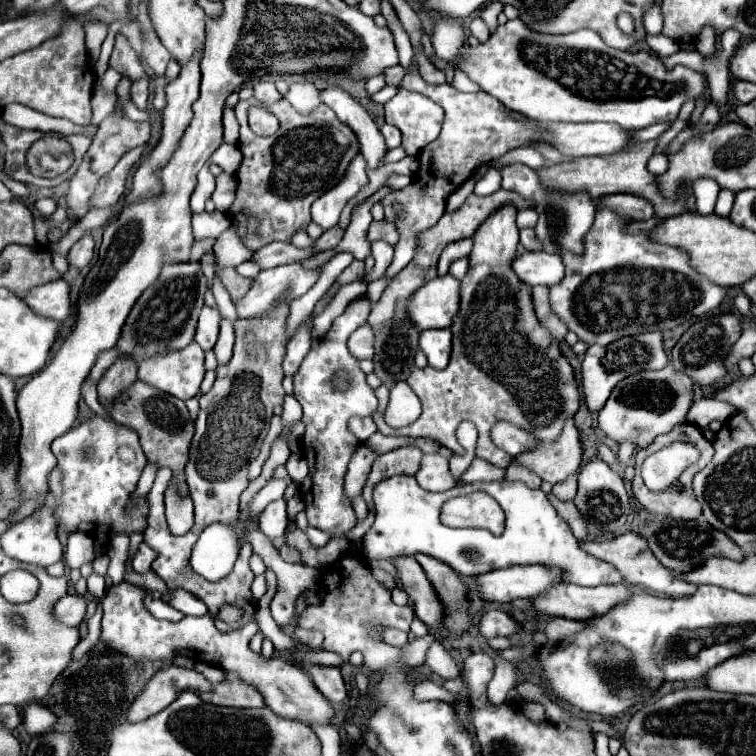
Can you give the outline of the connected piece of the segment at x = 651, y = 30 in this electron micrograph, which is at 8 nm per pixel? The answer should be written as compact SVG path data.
M654 4L654 8L644 14L644 28L646 28L648 34L660 34L662 27L663 17L661 14L661 6Z

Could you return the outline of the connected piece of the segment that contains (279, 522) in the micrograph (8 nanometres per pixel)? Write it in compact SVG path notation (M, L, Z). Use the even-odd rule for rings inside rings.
M274 500L266 506L266 510L262 512L262 520L260 520L260 530L270 538L278 538L286 532L288 526L288 514L286 514L286 500Z

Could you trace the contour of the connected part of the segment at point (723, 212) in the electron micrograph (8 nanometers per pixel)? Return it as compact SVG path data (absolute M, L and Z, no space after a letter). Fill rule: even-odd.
M720 190L714 212L716 212L718 216L728 216L730 210L732 210L732 204L734 204L734 192L730 192L730 190Z

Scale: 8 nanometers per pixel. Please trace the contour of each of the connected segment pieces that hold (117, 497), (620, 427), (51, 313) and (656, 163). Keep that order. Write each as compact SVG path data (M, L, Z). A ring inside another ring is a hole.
M94 414L90 420L78 424L76 428L68 430L64 436L56 438L52 442L52 452L58 458L60 472L64 472L64 480L62 480L64 492L56 504L58 504L58 518L68 534L84 532L84 534L92 536L96 532L96 538L100 538L100 534L108 534L108 538L112 538L116 534L130 536L134 532L146 530L146 524L148 524L146 496L134 498L134 492L136 492L140 472L148 460L140 448L138 434L130 426L124 426L110 418L102 418L102 416Z
M668 364L666 368L656 370L656 372L646 370L646 372L640 372L640 374L632 374L628 378L624 378L620 384L616 384L616 388L612 390L606 406L598 412L598 428L614 442L632 442L638 448L648 448L654 442L656 436L666 434L676 424L686 422L686 412L690 410L692 398L694 398L694 382L686 374L674 370L672 364Z
M58 278L58 290L50 290L50 284L30 290L30 296L26 296L24 302L34 312L54 320L66 320L72 314L70 286L64 278Z
M664 154L652 156L650 162L648 162L648 170L650 170L652 174L662 174L666 168L668 168L668 158L666 158Z

